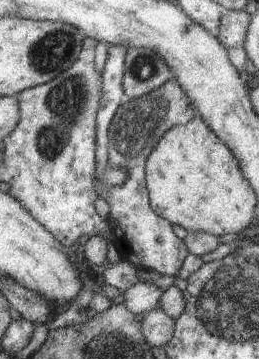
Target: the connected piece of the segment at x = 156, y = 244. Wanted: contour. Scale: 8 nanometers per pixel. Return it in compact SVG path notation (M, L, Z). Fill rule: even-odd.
M171 78L159 89L121 104L111 121L109 167L126 169L127 178L122 185L115 187L107 187L95 178L95 185L99 196L109 204L107 220L118 254L122 260L133 263L136 268L147 268L147 271L157 271L163 276L176 276L190 253L184 241L173 232L172 224L151 209L145 164L160 137L175 126L189 123L197 115L179 83ZM155 133L159 137L149 141Z

